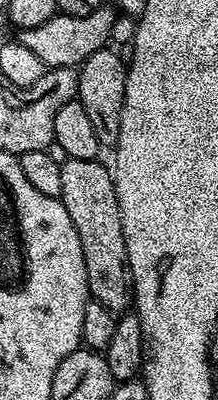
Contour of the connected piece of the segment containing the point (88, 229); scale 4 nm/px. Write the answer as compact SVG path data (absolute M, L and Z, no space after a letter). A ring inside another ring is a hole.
M66 157L62 161L60 179L62 181L62 206L68 211L68 219L72 219L72 227L76 227L76 235L80 235L80 247L84 251L84 267L88 275L88 287L93 300L104 303L116 315L122 315L131 308L134 296L134 280L130 274L128 263L128 247L124 243L124 227L120 207L116 199L116 187L111 170L101 165L101 160L72 159Z

